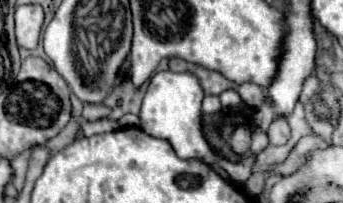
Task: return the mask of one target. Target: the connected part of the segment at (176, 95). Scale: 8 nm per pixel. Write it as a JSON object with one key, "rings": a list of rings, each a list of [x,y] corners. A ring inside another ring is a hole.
{"rings":[[[171,70],[157,72],[149,82],[139,112],[141,130],[149,132],[149,136],[167,140],[179,158],[201,160],[213,166],[217,158],[201,132],[201,100],[203,100],[203,90],[199,86],[199,80],[195,80],[195,76],[191,76],[189,72],[171,72]]]}

